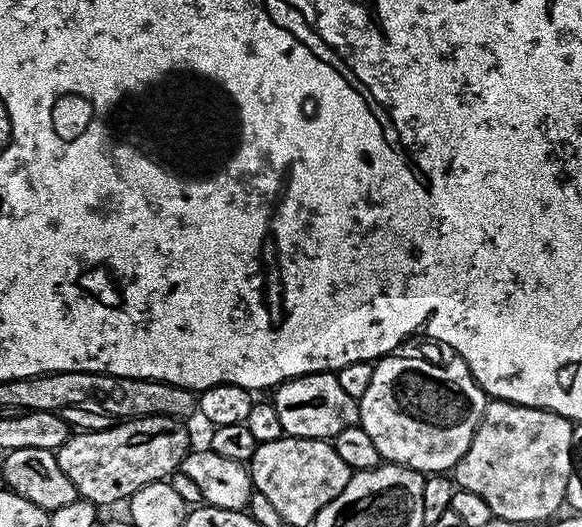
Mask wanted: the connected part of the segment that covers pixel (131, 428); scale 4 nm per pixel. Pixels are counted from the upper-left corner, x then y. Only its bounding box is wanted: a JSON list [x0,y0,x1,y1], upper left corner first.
[55,414,189,494]

